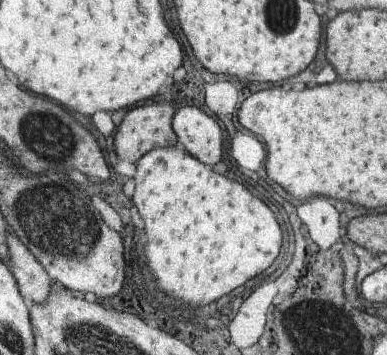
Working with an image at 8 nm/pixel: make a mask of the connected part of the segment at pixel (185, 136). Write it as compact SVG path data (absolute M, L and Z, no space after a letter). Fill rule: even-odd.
M177 106L172 129L185 150L204 165L213 167L224 158L221 126L198 107Z

